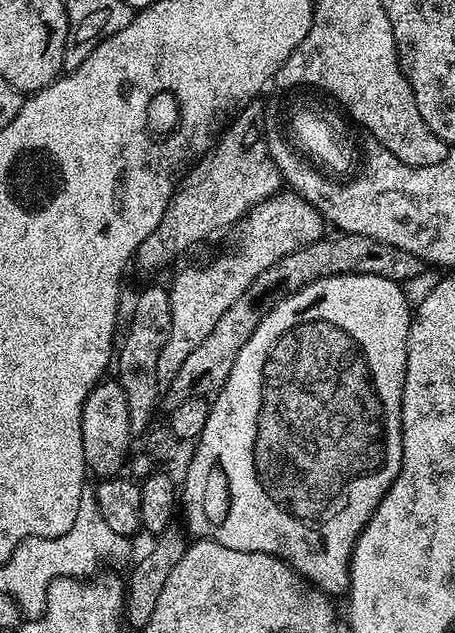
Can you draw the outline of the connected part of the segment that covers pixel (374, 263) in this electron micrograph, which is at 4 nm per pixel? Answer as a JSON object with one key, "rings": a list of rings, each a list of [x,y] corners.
{"rings":[[[336,232],[334,236],[324,235],[319,240],[285,255],[285,259],[277,259],[273,267],[265,267],[265,271],[261,271],[261,275],[257,275],[253,283],[249,283],[249,287],[245,287],[245,291],[241,291],[241,295],[233,299],[229,311],[225,311],[221,319],[217,319],[213,331],[209,331],[206,339],[187,356],[185,363],[181,363],[181,371],[177,371],[171,384],[166,386],[161,397],[164,410],[181,407],[181,403],[194,397],[210,398],[218,394],[229,379],[229,371],[233,371],[233,363],[237,363],[237,355],[241,355],[241,347],[245,347],[249,335],[257,331],[257,323],[265,319],[265,315],[282,293],[295,293],[317,279],[337,275],[377,275],[381,279],[402,283],[425,271],[425,263],[417,255],[409,255],[409,251],[401,251],[401,247],[381,243],[381,239],[341,232]]]}

